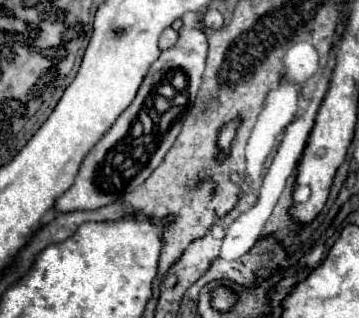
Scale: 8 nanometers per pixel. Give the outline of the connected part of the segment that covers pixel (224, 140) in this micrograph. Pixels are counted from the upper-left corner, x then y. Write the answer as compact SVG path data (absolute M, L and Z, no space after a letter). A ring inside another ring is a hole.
M234 120L234 122L230 122L230 124L226 124L226 126L222 128L222 132L220 132L220 136L218 136L218 144L220 144L218 160L222 160L222 158L228 154L228 148L230 148L230 142L232 142L232 138L234 138L236 126L238 126L238 120Z

